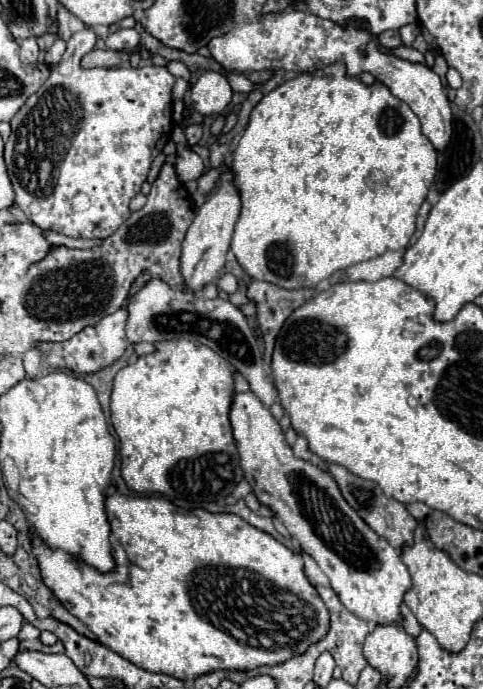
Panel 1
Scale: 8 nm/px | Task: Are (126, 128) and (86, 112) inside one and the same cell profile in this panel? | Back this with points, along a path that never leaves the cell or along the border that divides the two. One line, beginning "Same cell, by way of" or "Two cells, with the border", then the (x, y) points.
Same cell, by way of (106, 121)

